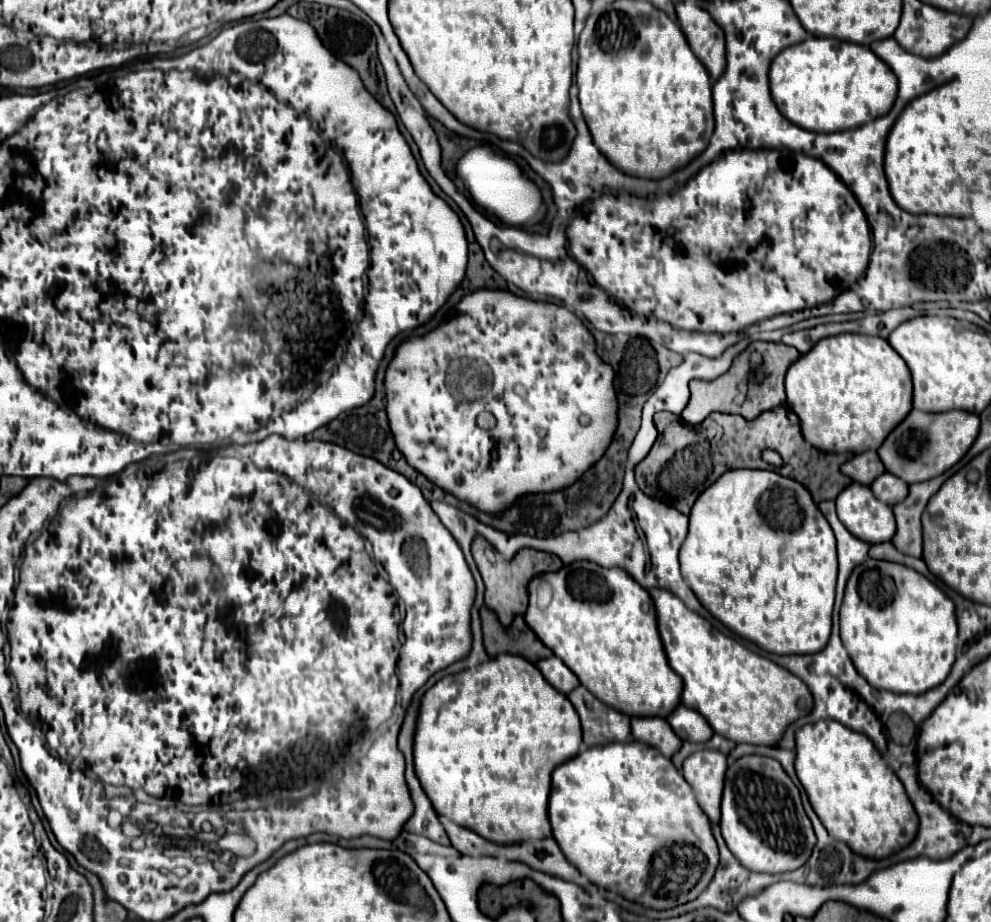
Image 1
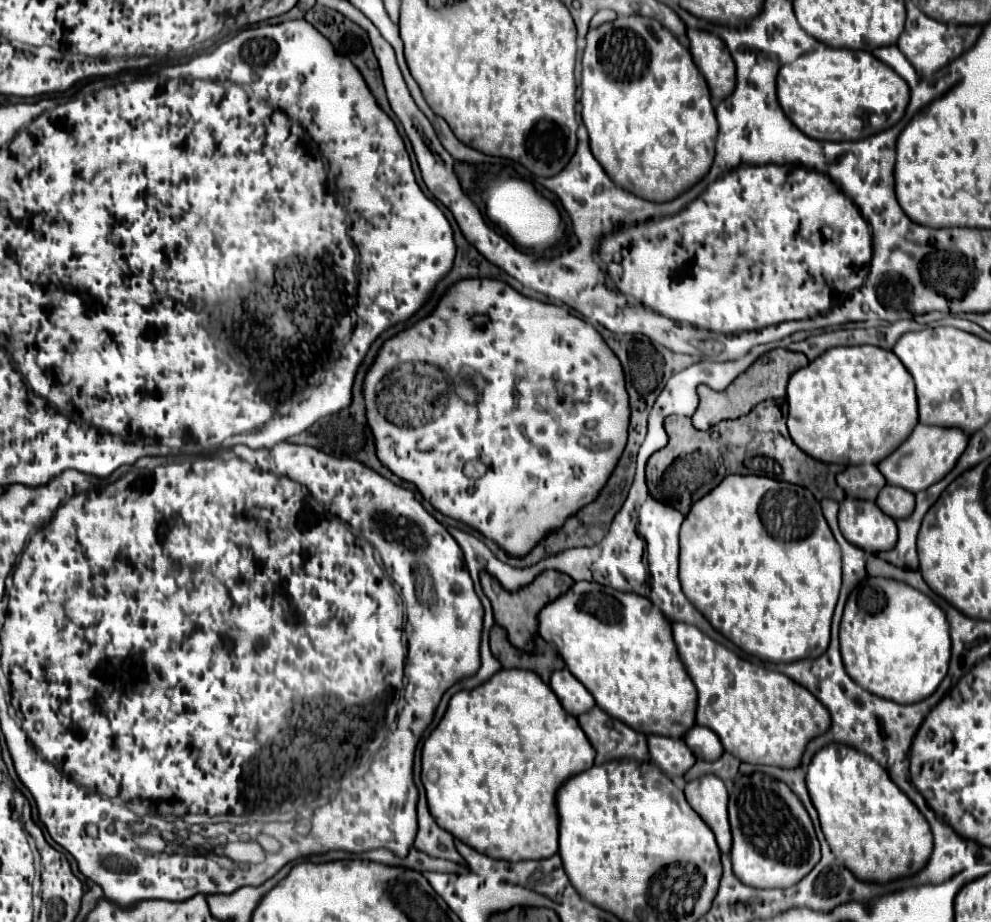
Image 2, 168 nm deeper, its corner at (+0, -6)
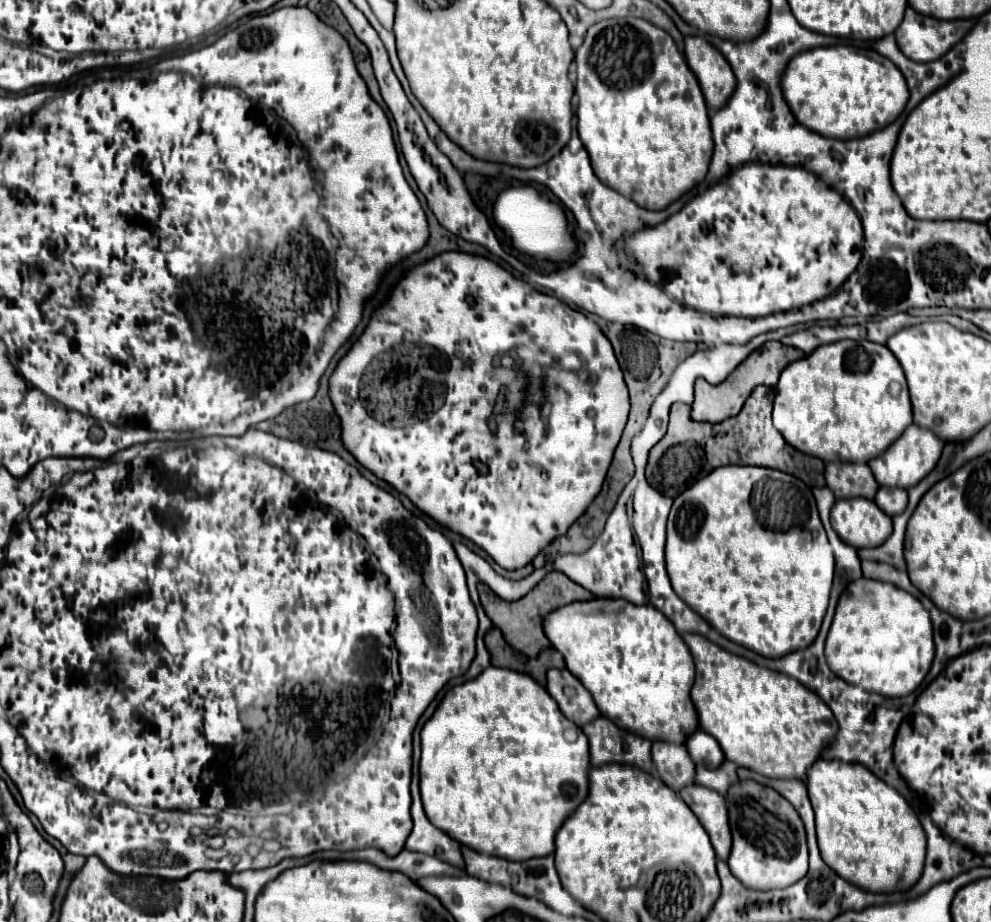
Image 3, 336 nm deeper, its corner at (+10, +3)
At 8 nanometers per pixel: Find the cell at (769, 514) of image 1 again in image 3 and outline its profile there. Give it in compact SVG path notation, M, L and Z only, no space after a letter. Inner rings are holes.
M753 466L715 468L711 474L697 480L693 486L683 490L673 500L673 506L669 512L669 522L667 522L665 562L667 562L667 574L669 574L669 580L671 580L675 594L687 606L691 606L691 610L701 614L725 638L761 654L761 656L767 656L767 658L779 658L779 656L785 656L789 652L811 646L811 642L815 640L815 636L821 628L823 616L827 612L829 592L831 592L831 582L833 582L833 566L835 566L833 554L831 554L831 544L827 542L827 534L819 522L819 514L817 514L817 506L815 506L811 488L791 474L785 474L785 472L779 472L773 468L753 468Z

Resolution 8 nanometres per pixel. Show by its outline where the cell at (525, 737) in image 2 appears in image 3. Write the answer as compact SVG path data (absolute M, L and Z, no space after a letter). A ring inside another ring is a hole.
M489 666L487 670L483 670L483 674L479 674L479 678L449 690L445 694L443 702L439 704L439 708L435 710L435 714L431 716L431 720L425 722L425 726L421 730L419 774L421 774L423 808L425 808L427 818L431 818L431 824L439 826L439 830L443 830L447 836L455 838L459 844L465 844L481 854L499 856L499 858L507 858L507 860L515 860L515 862L525 862L525 860L547 856L547 854L555 852L555 836L559 832L559 826L563 826L563 822L567 818L571 818L571 814L575 814L577 806L581 806L581 802L585 802L585 798L589 794L589 790L587 790L589 788L587 736L583 734L583 730L579 726L575 726L571 720L567 720L561 714L557 702L531 676L515 672L515 670L507 670L507 668Z

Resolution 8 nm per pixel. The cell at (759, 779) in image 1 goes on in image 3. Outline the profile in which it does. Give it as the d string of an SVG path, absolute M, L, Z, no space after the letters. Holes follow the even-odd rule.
M745 780L729 790L729 822L733 830L733 850L729 868L747 888L775 890L799 882L807 874L805 828L795 808L775 790Z

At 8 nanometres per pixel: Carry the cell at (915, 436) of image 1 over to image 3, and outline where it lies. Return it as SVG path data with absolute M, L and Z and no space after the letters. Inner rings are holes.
M911 424L899 440L895 440L881 456L869 462L869 468L879 486L901 486L907 490L915 486L917 482L921 482L921 478L925 478L935 468L941 456L941 450L943 450L943 442L935 434Z

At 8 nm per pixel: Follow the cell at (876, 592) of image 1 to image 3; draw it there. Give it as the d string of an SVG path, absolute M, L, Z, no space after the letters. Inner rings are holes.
M859 578L843 590L827 634L825 658L835 676L887 698L911 694L927 676L935 656L929 612L917 598L887 582Z

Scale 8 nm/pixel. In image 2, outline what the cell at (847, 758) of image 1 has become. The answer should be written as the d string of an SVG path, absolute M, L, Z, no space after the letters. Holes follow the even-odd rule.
M829 743L813 755L805 783L833 855L847 863L849 871L859 875L857 879L885 883L907 877L929 859L929 851L933 851L929 823L867 753L847 743Z

